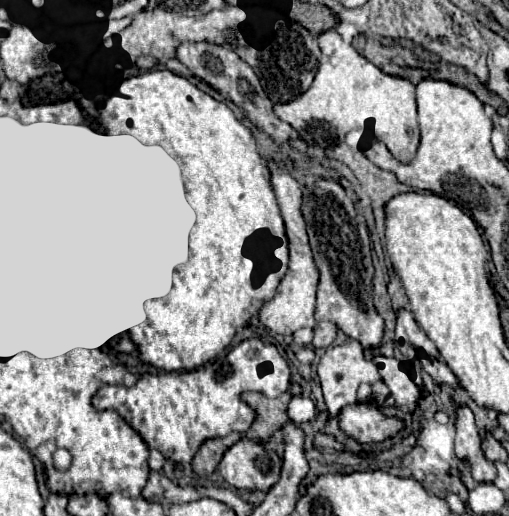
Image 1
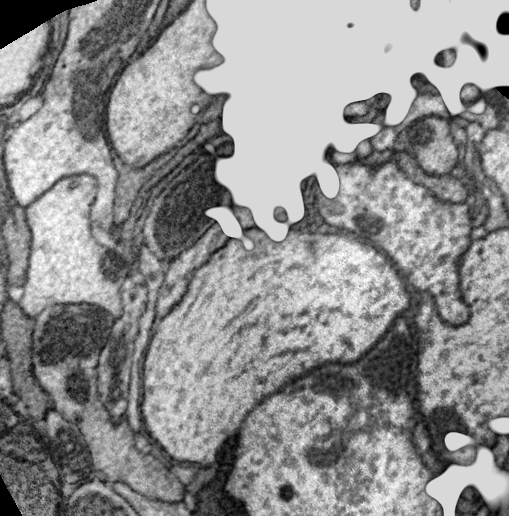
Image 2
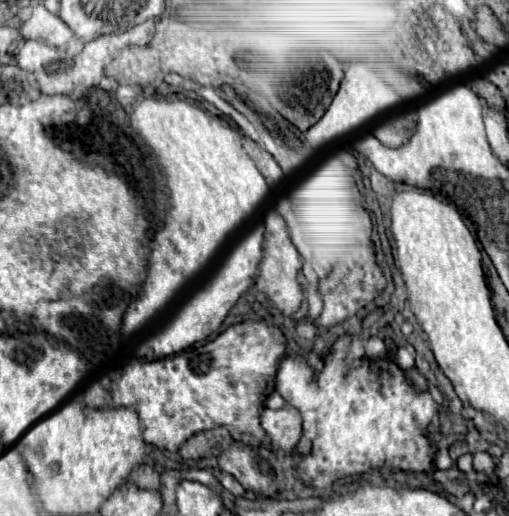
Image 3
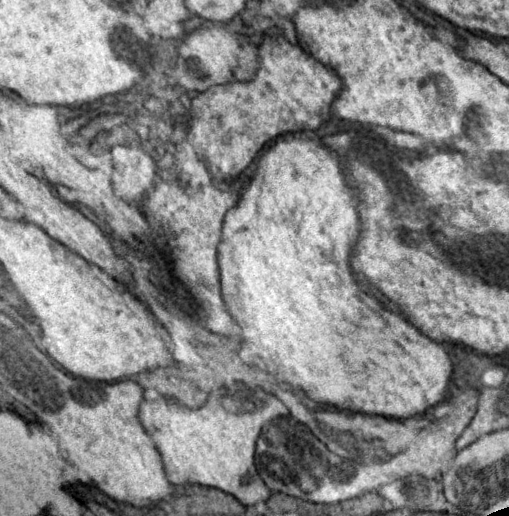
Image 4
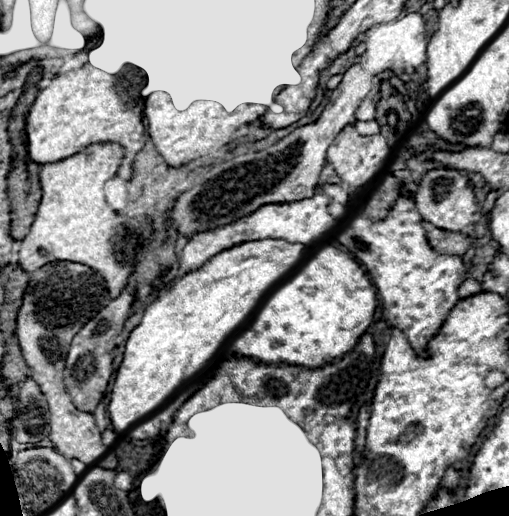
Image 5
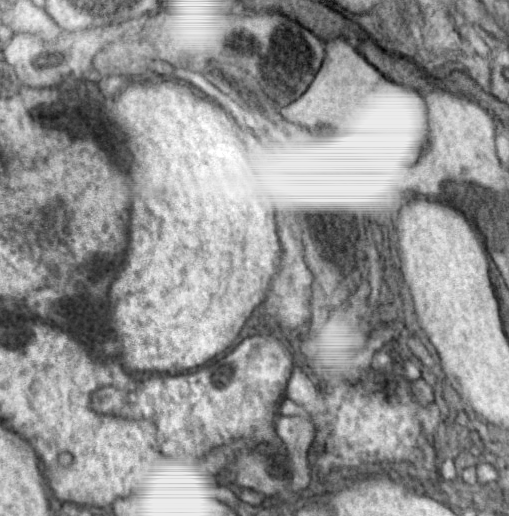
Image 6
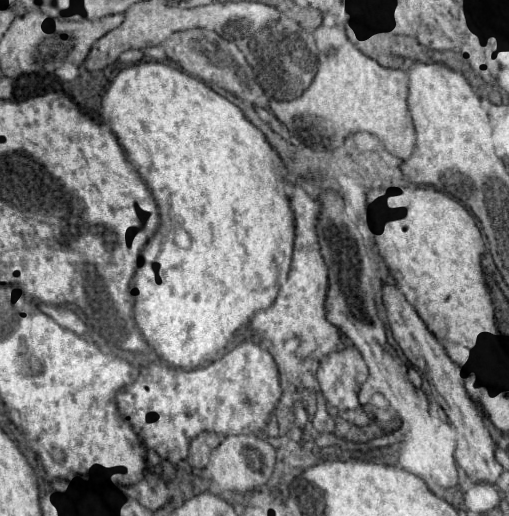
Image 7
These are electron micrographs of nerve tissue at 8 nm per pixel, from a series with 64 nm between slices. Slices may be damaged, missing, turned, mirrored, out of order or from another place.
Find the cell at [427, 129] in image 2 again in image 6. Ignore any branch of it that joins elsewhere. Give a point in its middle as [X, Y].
[269, 475]

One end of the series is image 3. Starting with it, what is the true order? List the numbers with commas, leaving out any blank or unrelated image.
3, 6, 2, 1, 5, 7, 4

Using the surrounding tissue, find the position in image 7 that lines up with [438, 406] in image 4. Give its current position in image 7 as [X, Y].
[126, 60]

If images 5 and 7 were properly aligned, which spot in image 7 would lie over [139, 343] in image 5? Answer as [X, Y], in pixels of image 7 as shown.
[223, 114]

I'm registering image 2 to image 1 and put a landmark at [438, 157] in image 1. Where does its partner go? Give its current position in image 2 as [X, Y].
[72, 155]

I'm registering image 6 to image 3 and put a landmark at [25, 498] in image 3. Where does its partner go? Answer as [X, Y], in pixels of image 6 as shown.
[37, 485]

